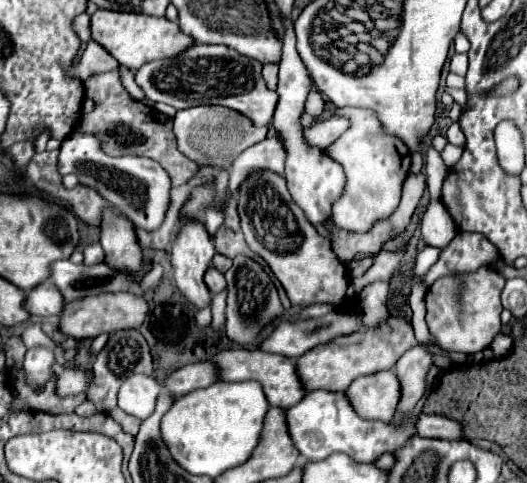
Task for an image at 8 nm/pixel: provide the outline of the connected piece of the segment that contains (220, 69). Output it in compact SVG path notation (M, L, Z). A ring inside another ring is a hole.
M199 43L185 51L185 55L143 65L135 73L135 81L153 103L161 101L173 105L175 109L193 105L223 105L247 115L249 119L253 119L253 123L257 123L257 127L261 127L271 123L279 99L277 91L267 87L261 75L261 67L263 65L257 59L245 57L225 45Z

